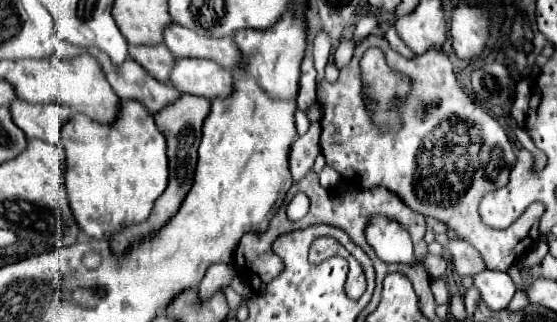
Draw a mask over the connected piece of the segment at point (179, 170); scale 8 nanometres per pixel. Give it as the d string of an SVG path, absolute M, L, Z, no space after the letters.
M181 93L179 99L171 105L167 105L165 109L157 111L155 117L155 125L157 129L163 131L165 139L167 139L167 157L169 157L169 185L165 189L165 193L157 199L151 217L141 223L141 225L133 225L133 227L125 227L125 231L119 231L113 239L111 239L111 249L117 253L129 249L129 243L133 243L133 239L143 237L143 235L151 235L153 231L157 231L159 227L163 227L175 213L177 207L181 205L181 199L189 193L191 185L193 185L193 175L195 175L195 165L197 165L197 147L199 147L199 139L201 139L201 125L205 121L205 117L211 111L211 103L207 99L189 95L189 93Z

